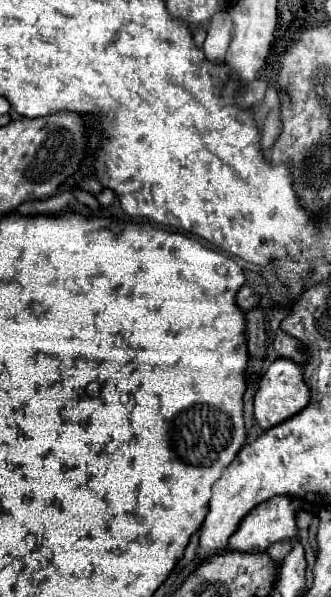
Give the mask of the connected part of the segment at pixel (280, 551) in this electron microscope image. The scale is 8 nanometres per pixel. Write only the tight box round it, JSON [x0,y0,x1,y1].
[267,542,291,564]

